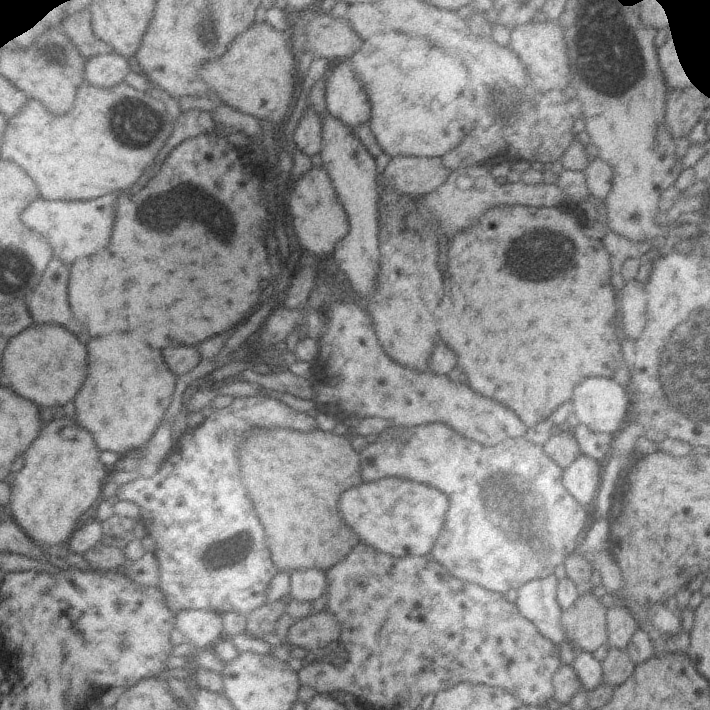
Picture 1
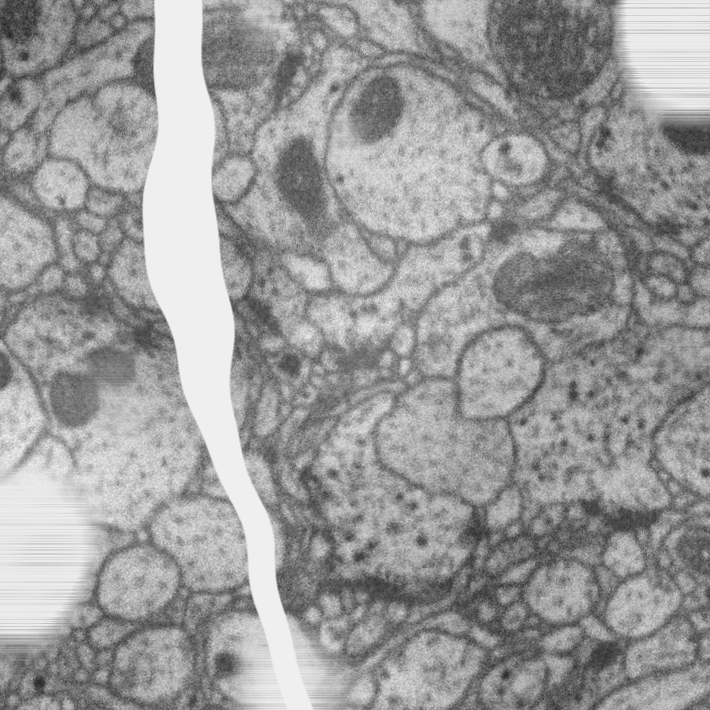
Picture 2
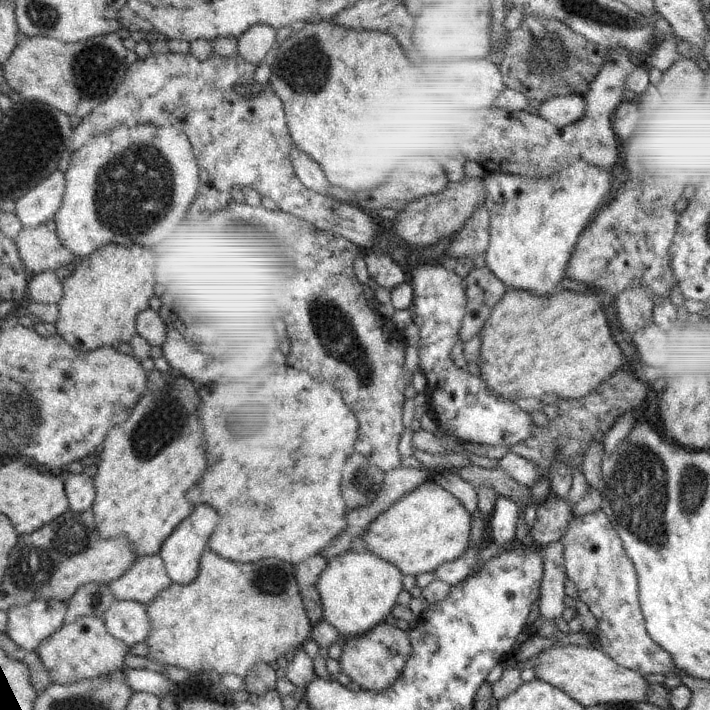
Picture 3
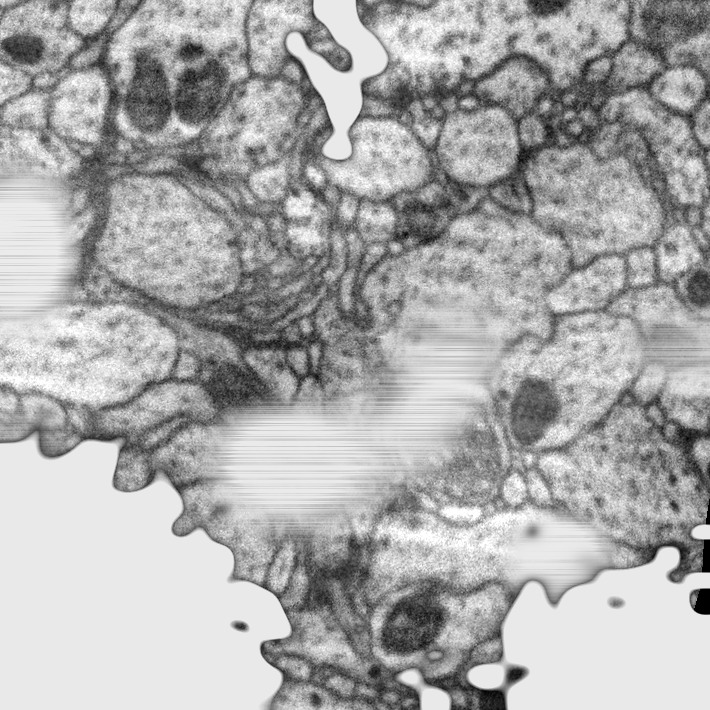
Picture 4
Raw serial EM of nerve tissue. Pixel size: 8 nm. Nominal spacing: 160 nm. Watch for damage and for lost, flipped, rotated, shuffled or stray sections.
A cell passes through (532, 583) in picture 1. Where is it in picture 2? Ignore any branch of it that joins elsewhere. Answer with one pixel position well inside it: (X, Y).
(704, 313)

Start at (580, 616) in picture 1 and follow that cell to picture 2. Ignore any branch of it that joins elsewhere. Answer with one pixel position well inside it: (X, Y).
(707, 282)

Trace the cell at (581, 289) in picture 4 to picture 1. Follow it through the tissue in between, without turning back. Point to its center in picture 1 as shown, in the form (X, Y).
(74, 231)

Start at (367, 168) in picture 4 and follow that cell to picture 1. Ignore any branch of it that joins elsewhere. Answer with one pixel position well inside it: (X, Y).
(129, 388)

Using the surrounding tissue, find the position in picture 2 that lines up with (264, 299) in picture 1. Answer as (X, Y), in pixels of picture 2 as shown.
(240, 366)

